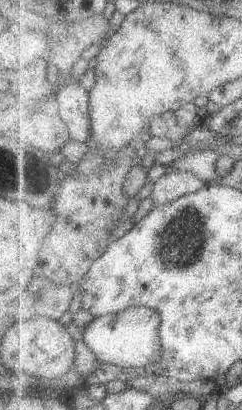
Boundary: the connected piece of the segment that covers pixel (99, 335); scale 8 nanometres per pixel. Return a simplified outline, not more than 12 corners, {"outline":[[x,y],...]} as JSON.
{"outline":[[137,306],[84,330],[102,363],[129,369],[162,358],[163,314]]}

